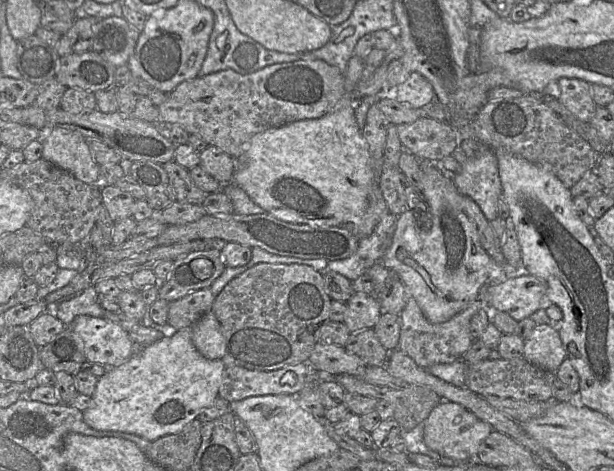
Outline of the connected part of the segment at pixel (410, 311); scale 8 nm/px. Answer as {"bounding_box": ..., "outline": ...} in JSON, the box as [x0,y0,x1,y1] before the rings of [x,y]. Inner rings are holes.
{"bounding_box":[397,284,488,369],"outline":[[[486,284],[480,289],[475,301],[443,323],[431,323],[428,321],[415,299],[409,296],[404,309],[399,314],[401,330],[397,349],[406,353],[418,366],[425,369],[435,364],[452,363],[462,359],[465,352],[475,341],[470,332],[472,317],[481,309],[488,309],[487,288],[488,285]]]}

